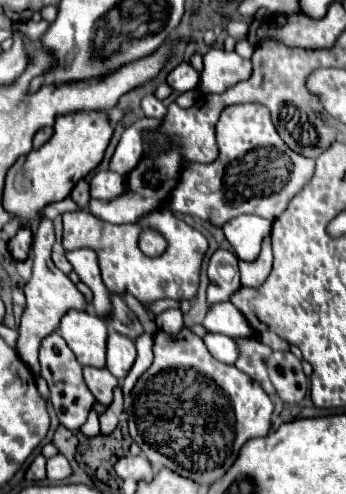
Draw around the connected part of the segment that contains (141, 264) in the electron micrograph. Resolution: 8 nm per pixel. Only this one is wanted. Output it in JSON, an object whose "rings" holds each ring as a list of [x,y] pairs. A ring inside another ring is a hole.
{"rings":[[[88,210],[64,212],[62,224],[63,249],[65,251],[76,250],[76,248],[96,250],[98,264],[102,270],[102,280],[110,292],[120,294],[120,292],[128,290],[142,304],[154,302],[160,298],[192,300],[196,296],[198,284],[200,284],[200,264],[202,264],[202,256],[208,248],[208,242],[198,230],[194,230],[192,226],[186,226],[182,220],[172,216],[172,212],[168,212],[168,210],[154,212],[144,220],[146,226],[156,228],[168,240],[166,252],[158,258],[148,258],[140,252],[140,248],[138,248],[140,224],[118,224],[118,226],[108,224],[108,222],[92,216]],[[110,226],[114,226],[114,228],[110,228]]]}

